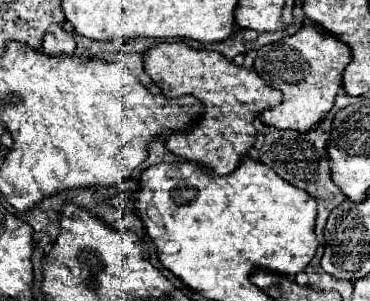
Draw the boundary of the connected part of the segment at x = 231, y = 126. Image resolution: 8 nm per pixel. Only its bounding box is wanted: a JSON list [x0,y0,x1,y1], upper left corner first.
[144,43,282,175]

